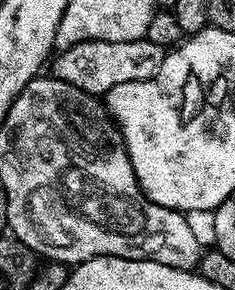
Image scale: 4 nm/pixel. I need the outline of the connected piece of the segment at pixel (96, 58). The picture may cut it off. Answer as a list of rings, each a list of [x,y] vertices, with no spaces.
[[[146,39],[134,42],[87,40],[57,51],[50,64],[50,72],[55,79],[87,92],[89,96],[100,98],[105,92],[114,90],[118,82],[142,82],[158,74],[165,55],[164,46],[155,45]]]

